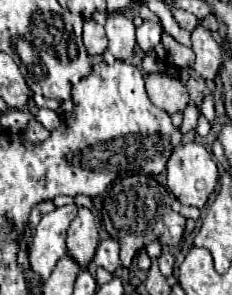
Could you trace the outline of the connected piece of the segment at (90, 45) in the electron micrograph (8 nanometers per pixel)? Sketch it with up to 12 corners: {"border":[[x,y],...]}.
{"border":[[93,19],[83,25],[83,43],[89,55],[107,49],[105,29]]}

